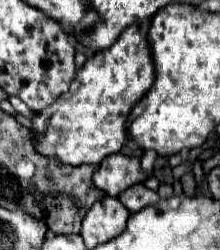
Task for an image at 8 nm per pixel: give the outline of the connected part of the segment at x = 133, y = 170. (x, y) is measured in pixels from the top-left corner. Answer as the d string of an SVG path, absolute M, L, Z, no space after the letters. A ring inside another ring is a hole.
M114 153L108 159L104 159L100 163L100 169L94 173L94 185L112 197L118 197L124 189L136 183L144 183L146 179L148 173L142 171L140 157L128 157L122 153Z

